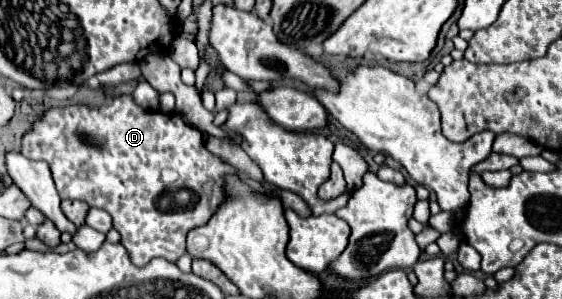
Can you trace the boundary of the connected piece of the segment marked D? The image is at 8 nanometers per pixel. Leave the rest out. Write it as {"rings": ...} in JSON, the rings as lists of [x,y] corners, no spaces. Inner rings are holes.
{"rings":[[[131,95],[115,97],[109,105],[101,105],[97,109],[73,105],[45,111],[37,125],[23,137],[21,153],[31,161],[49,163],[61,199],[85,201],[91,207],[107,211],[113,219],[113,227],[121,233],[121,245],[129,251],[133,263],[141,267],[155,257],[163,257],[167,261],[179,259],[185,253],[185,237],[191,227],[205,225],[223,205],[227,197],[223,193],[223,177],[239,173],[233,165],[213,155],[205,147],[201,131],[185,123],[177,113],[141,109],[131,101]],[[179,189],[193,191],[197,195],[197,203],[185,211],[163,211],[157,205],[161,197]]]}

